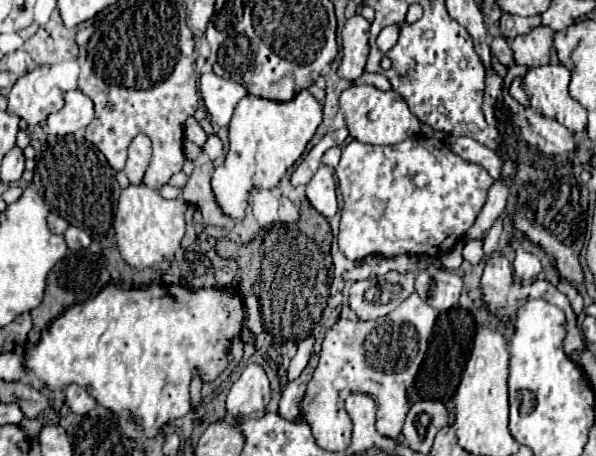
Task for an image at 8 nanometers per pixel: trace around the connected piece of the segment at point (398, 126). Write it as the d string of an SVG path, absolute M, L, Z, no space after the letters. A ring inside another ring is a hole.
M353 84L341 92L339 106L345 114L345 122L351 138L365 144L397 144L409 136L419 134L421 122L411 114L407 102L393 90L379 90L369 84Z

